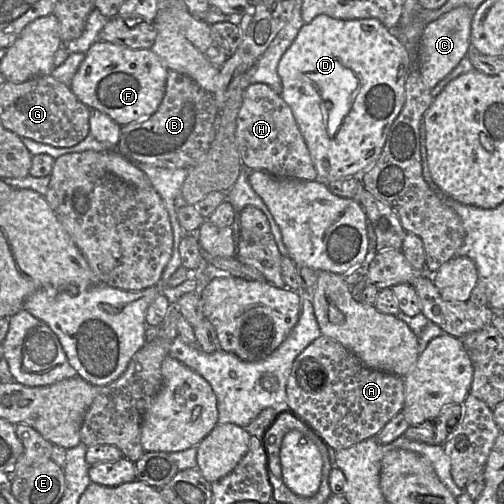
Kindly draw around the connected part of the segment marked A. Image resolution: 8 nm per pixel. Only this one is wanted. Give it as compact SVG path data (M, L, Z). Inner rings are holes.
M320 335L320 337L310 343L293 361L291 372L286 384L286 394L286 406L307 420L318 432L320 432L329 446L331 446L335 451L348 448L358 442L376 436L390 419L392 419L397 413L401 412L405 398L403 377L366 367L351 351L334 339L324 335Z

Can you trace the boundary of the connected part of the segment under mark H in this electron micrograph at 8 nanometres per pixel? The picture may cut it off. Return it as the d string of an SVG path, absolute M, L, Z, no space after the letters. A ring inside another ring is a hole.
M252 83L245 89L237 117L236 138L244 168L267 172L278 178L318 179L291 109L267 84Z

